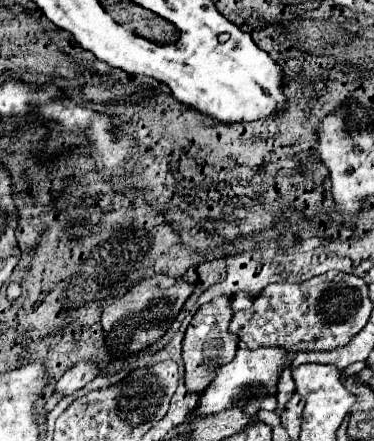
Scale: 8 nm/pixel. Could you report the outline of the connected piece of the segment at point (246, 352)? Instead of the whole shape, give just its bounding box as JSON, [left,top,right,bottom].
[191,348,289,416]

